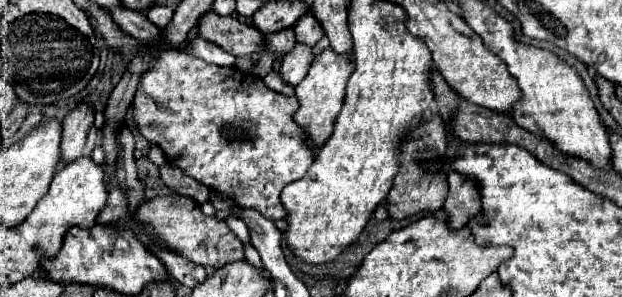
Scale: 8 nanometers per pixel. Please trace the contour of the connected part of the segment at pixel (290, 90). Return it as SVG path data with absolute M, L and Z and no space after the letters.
M272 69L262 81L266 83L268 89L272 89L272 91L276 91L276 93L282 93L282 95L294 95L294 87L288 85L286 81L282 81L280 71L276 71L276 69Z

